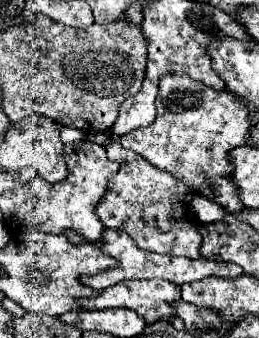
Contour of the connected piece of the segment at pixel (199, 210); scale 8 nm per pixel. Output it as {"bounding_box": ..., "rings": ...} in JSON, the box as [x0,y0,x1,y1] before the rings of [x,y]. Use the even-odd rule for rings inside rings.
{"bounding_box":[191,195,227,223],"rings":[[[195,195],[193,201],[191,201],[191,207],[193,207],[193,213],[195,217],[201,221],[201,223],[213,223],[213,221],[221,221],[227,211],[223,211],[221,205],[209,201],[207,197],[203,195]]]}

